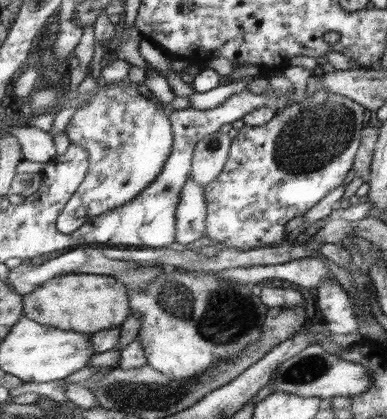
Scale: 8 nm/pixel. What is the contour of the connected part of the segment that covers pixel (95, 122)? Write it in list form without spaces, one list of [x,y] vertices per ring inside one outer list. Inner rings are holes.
[[[110,84],[106,89],[96,90],[90,101],[73,114],[63,132],[71,143],[79,144],[88,153],[90,163],[85,180],[57,218],[60,233],[75,233],[91,218],[122,209],[124,204],[136,199],[159,178],[173,152],[170,109],[160,101],[154,103],[144,97],[132,85],[114,87]]]

